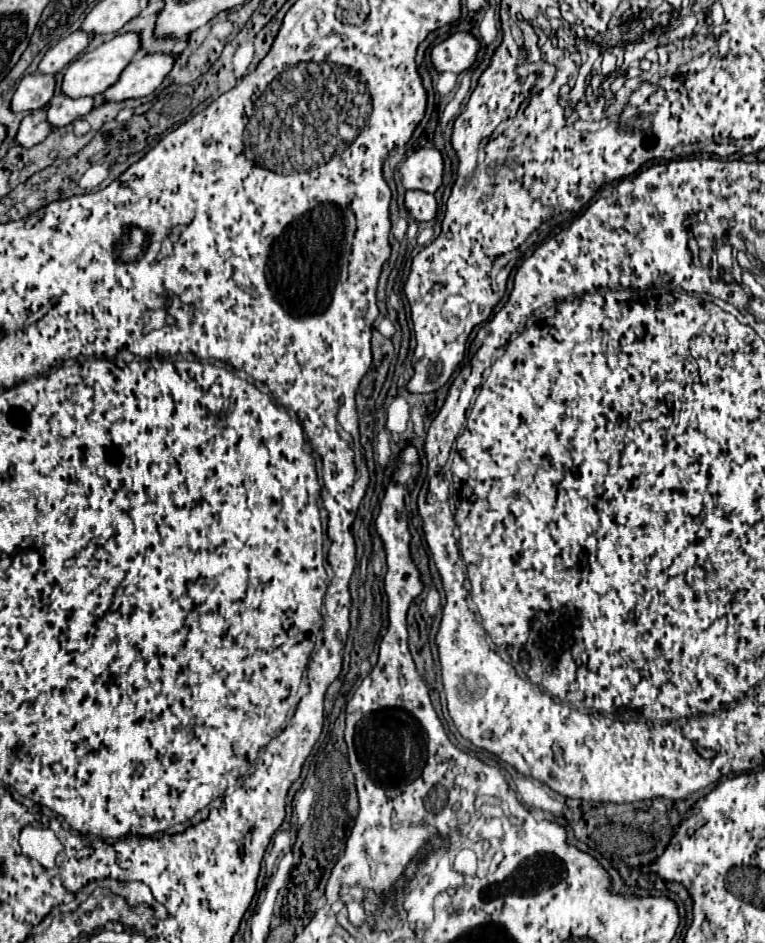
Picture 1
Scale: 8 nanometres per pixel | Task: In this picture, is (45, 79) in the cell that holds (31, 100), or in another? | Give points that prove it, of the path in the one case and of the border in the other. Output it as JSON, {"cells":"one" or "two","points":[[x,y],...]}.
{"cells":"one","points":[[36,89]]}

